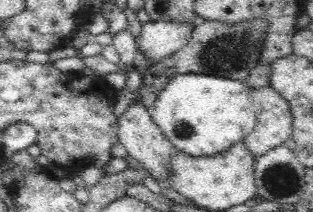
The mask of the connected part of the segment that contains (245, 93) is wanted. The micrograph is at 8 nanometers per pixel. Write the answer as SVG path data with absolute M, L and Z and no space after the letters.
M178 74L162 88L149 112L175 149L194 157L214 156L227 151L234 143L242 142L248 133L252 133L256 114L249 90L236 79Z

